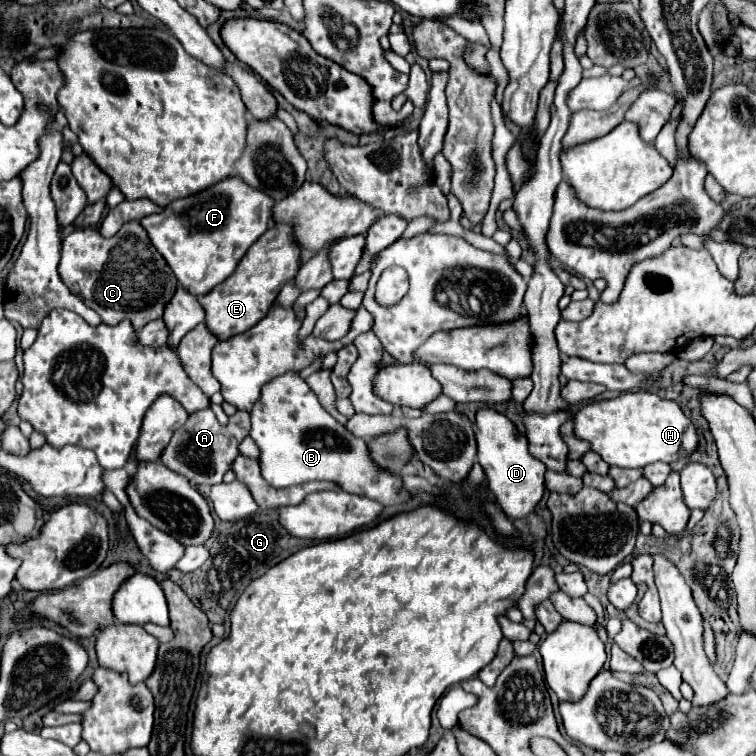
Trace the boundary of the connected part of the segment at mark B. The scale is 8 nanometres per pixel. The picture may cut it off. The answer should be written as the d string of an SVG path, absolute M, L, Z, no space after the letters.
M286 372L272 378L262 388L262 394L250 414L250 438L260 448L260 470L272 488L290 488L312 480L326 480L334 482L344 492L366 496L384 506L410 500L412 494L404 488L402 478L374 464L368 454L368 442L336 422L320 406L316 394L298 372Z

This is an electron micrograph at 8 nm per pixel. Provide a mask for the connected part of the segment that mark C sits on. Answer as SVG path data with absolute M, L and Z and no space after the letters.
M136 220L124 224L112 238L104 238L96 228L80 228L68 234L62 242L60 278L104 324L116 326L120 320L128 318L134 330L160 318L178 286L172 268L152 246L146 230Z

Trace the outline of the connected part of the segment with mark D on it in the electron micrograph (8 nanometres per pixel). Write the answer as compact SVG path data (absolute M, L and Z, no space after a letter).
M480 408L476 412L476 440L478 440L478 462L484 468L488 488L494 492L498 506L508 518L526 518L532 514L542 500L542 494L546 490L544 486L544 472L546 466L540 464L534 456L528 452L526 438L518 434L516 426L502 414L490 408Z

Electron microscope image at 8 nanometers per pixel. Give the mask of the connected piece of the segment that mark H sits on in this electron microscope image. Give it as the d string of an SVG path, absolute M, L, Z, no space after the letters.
M626 392L612 400L582 406L574 416L574 436L586 440L606 464L620 468L644 468L652 462L688 458L698 444L696 428L676 402L652 392Z

